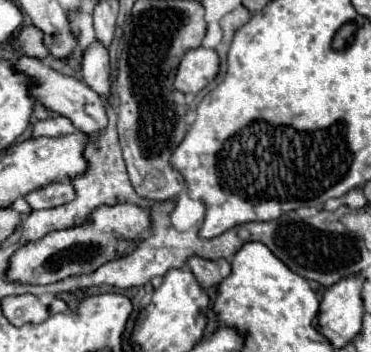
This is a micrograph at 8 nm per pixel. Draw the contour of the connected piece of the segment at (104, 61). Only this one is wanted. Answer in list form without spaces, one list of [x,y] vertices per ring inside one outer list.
[[[98,40],[92,42],[84,52],[82,78],[96,94],[104,96],[110,92],[110,56],[108,48]]]

